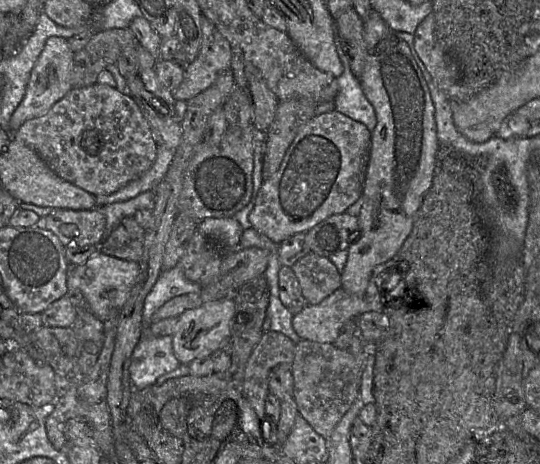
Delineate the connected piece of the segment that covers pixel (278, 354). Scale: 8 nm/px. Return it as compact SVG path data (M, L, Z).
M265 331L260 341L252 350L246 363L243 382L244 397L248 401L251 408L261 420L261 426L266 419L265 403L269 392L269 375L272 369L280 365L290 367L295 357L296 343L289 337L279 332Z

